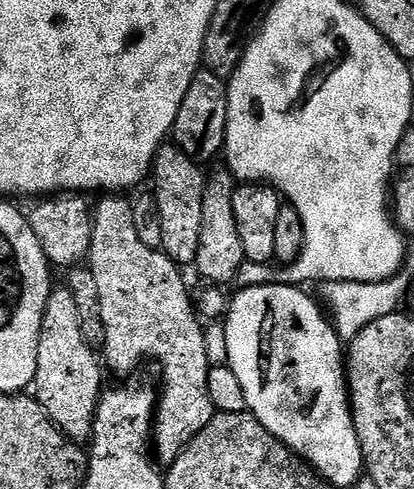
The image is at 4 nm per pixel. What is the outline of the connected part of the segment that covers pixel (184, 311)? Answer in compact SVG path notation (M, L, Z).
M109 193L93 207L93 232L87 256L87 267L95 273L99 284L99 305L105 326L103 363L117 375L129 375L136 367L154 359L161 366L161 387L153 421L151 451L156 462L168 469L183 453L183 449L200 431L213 420L215 414L211 393L207 391L207 379L211 360L209 343L205 340L202 320L195 310L194 296L189 296L189 287L181 276L182 268L174 263L164 251L143 245L139 233L135 233L132 202L117 193Z

